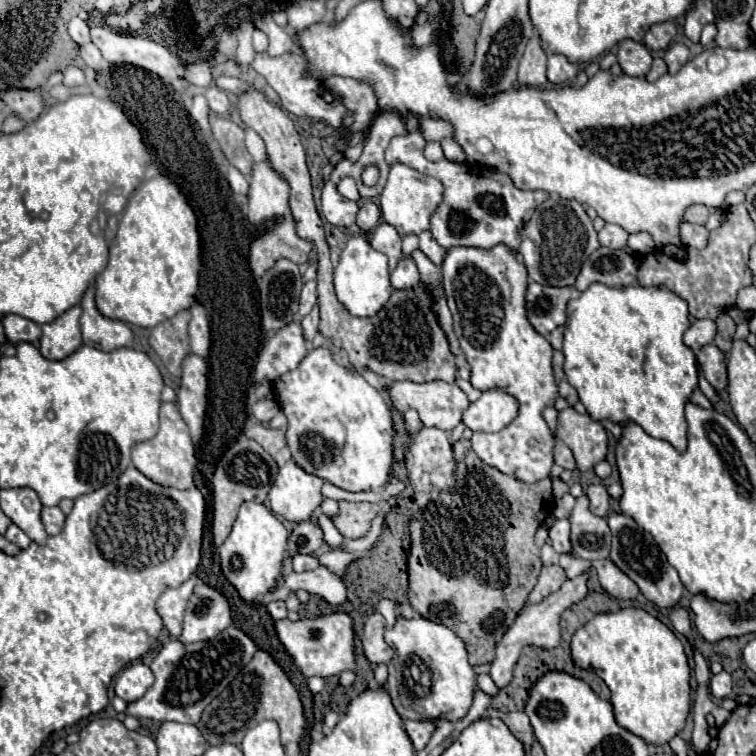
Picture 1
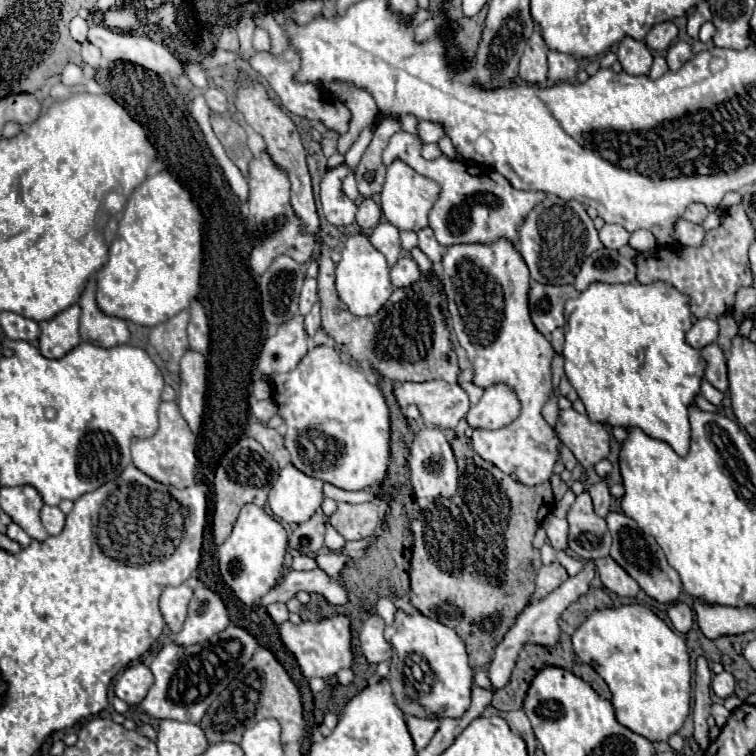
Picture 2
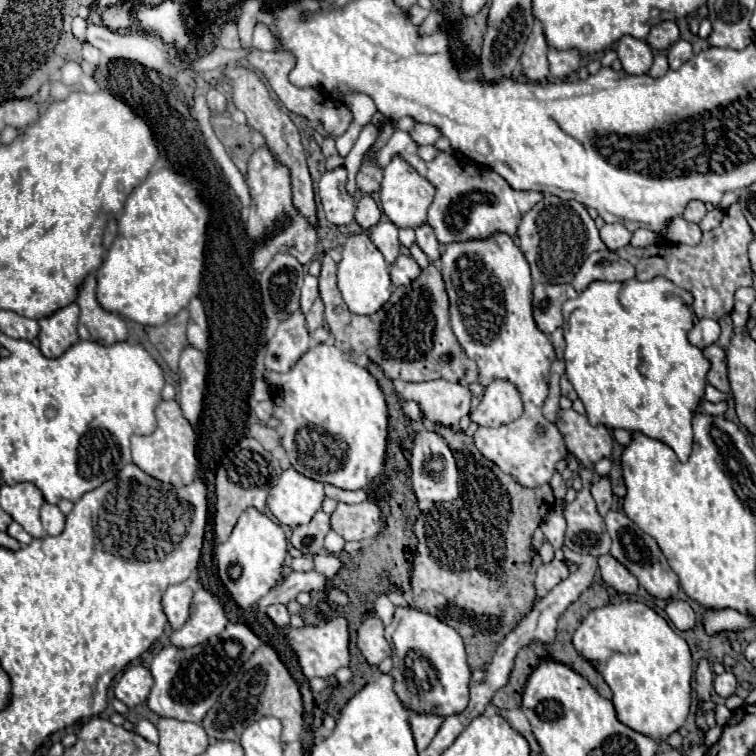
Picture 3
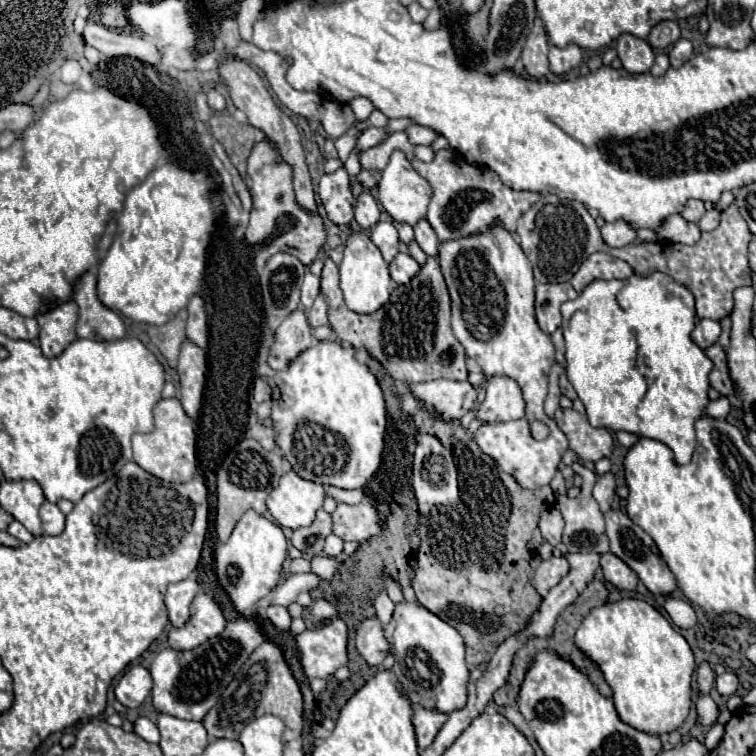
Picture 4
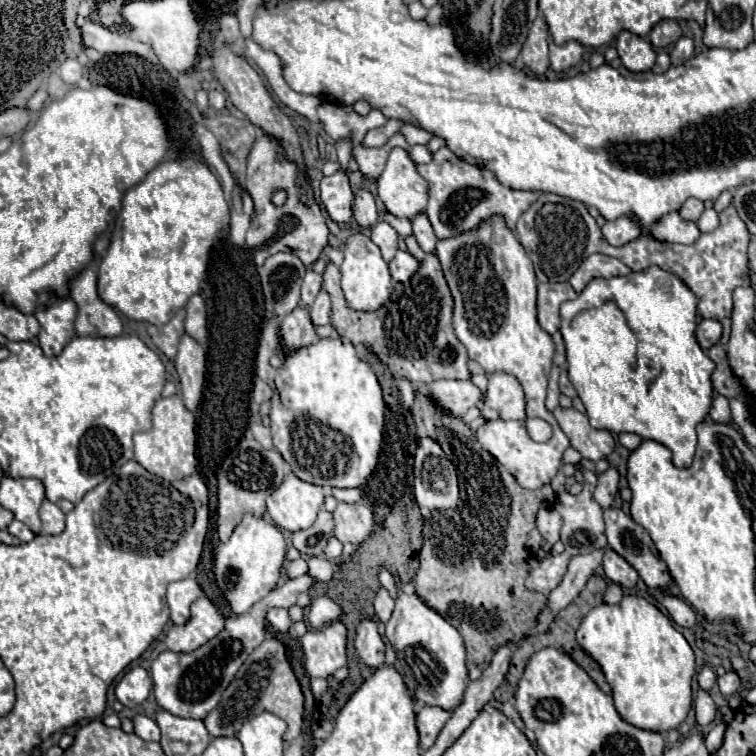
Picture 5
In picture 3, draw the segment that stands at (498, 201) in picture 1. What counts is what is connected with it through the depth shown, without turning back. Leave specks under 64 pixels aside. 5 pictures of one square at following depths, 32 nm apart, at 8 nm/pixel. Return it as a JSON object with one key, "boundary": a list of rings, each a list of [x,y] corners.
{"boundary":[[[396,130],[378,152],[366,154],[364,162],[368,162],[368,158],[372,158],[374,164],[380,164],[380,168],[384,168],[392,160],[392,154],[400,154],[420,176],[424,176],[430,184],[434,184],[436,196],[428,210],[428,224],[432,226],[440,244],[460,242],[460,240],[470,240],[470,238],[486,238],[496,232],[506,232],[506,234],[514,236],[520,218],[536,202],[542,200],[540,192],[518,192],[514,188],[510,188],[488,166],[458,160],[450,152],[438,152],[438,156],[432,162],[424,162],[422,158],[418,158],[416,148],[418,148],[418,144],[410,138],[408,132]]]}

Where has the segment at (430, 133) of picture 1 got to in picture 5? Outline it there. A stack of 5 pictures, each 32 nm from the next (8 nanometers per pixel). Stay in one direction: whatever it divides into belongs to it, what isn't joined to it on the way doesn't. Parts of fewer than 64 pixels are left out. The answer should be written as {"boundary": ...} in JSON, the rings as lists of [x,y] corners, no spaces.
{"boundary":[[[404,124],[404,126],[400,128],[400,134],[404,134],[404,138],[408,140],[410,146],[412,146],[412,144],[426,144],[426,142],[432,138],[430,132],[426,132],[426,130],[418,128],[418,126],[410,126],[410,124]]]}

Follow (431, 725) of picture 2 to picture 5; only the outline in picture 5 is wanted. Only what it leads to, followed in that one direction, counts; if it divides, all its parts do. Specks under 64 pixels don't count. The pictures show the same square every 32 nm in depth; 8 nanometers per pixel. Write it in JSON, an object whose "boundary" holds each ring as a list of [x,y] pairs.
{"boundary":[[[420,704],[416,710],[416,726],[420,734],[420,750],[428,750],[434,742],[440,730],[444,728],[446,720],[452,716],[452,712],[444,708],[432,708],[428,704]]]}

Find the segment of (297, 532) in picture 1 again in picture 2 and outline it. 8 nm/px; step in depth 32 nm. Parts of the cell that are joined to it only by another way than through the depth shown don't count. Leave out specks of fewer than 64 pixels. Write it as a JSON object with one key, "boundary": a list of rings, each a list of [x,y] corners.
{"boundary":[[[316,512],[308,522],[298,524],[290,536],[290,546],[300,550],[302,554],[318,554],[324,546],[324,534],[326,534],[326,522],[328,516],[324,512]]]}

